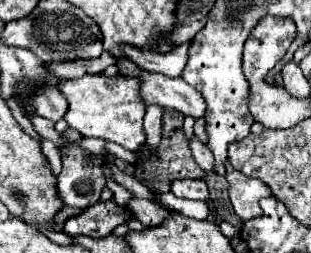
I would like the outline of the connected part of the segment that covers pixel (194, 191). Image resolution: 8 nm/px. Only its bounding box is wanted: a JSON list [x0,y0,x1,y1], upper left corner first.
[171,180,209,202]

